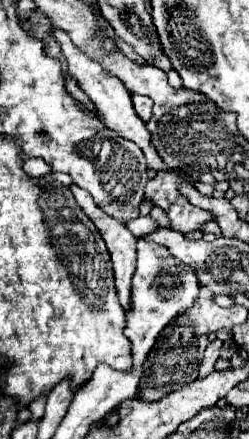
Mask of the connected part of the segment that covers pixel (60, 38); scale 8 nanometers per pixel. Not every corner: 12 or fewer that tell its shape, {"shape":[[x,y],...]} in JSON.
{"shape":[[52,29],[68,73],[100,121],[140,145],[148,167],[168,169],[150,145],[130,91]]}

